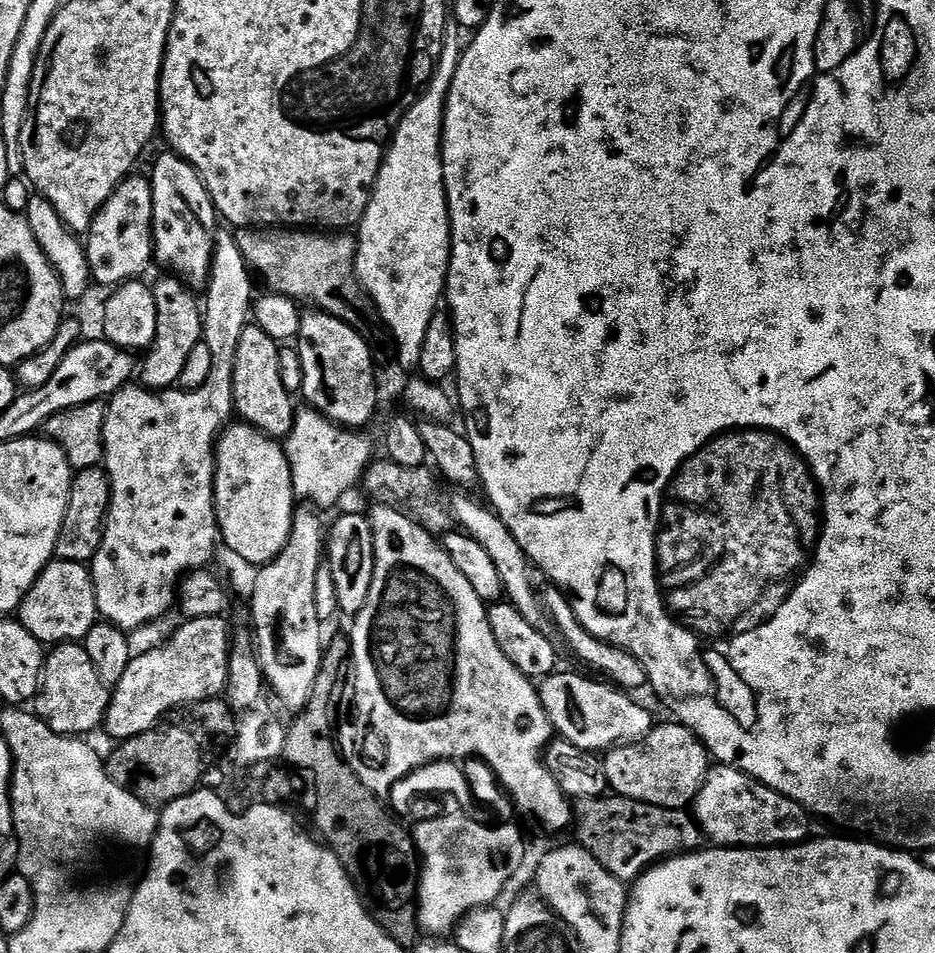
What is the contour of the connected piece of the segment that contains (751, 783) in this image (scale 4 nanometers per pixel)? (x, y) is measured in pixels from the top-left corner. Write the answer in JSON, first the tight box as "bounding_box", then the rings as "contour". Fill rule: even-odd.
{"bounding_box":[690,764,810,848],"contour":[[[729,764],[709,767],[708,776],[702,782],[696,799],[690,805],[695,823],[700,825],[701,832],[713,845],[731,846],[733,848],[778,848],[803,844],[809,839],[808,819],[810,813],[798,802],[778,794],[770,786],[758,782],[742,770],[731,768]]]}

